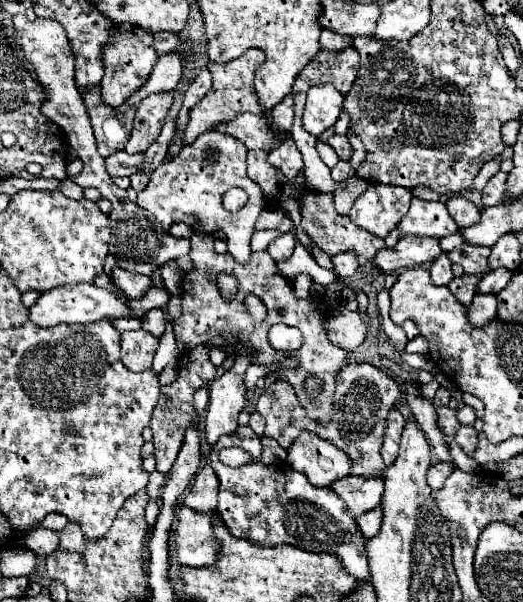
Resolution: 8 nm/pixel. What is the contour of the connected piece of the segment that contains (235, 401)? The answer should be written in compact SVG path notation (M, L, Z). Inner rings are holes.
M237 356L233 368L211 382L211 398L205 416L205 438L209 444L215 444L223 434L235 432L239 426L237 418L247 392L241 382L249 364L253 364L249 356Z

